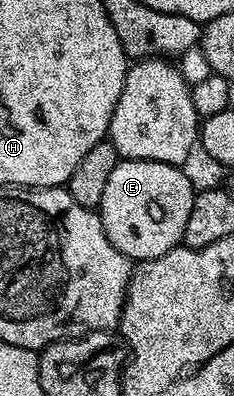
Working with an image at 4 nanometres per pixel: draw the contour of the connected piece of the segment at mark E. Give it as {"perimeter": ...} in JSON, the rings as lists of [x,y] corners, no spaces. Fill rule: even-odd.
{"perimeter":[[[122,159],[116,169],[112,169],[104,197],[96,210],[102,216],[108,241],[112,241],[112,245],[116,245],[116,249],[120,249],[120,253],[124,253],[131,261],[155,259],[182,243],[184,225],[188,225],[188,213],[192,213],[192,201],[196,194],[196,186],[184,172],[182,167],[139,159]]]}

